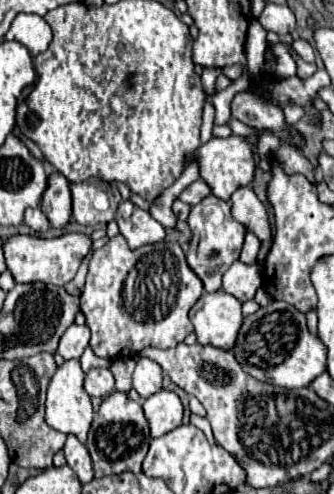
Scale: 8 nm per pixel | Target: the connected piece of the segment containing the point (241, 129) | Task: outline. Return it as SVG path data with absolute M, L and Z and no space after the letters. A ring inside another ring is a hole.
M232 118L228 121L227 125L230 127L232 134L237 136L248 136L255 134L257 136L261 135L261 132L245 125L244 123L240 122L239 120Z

